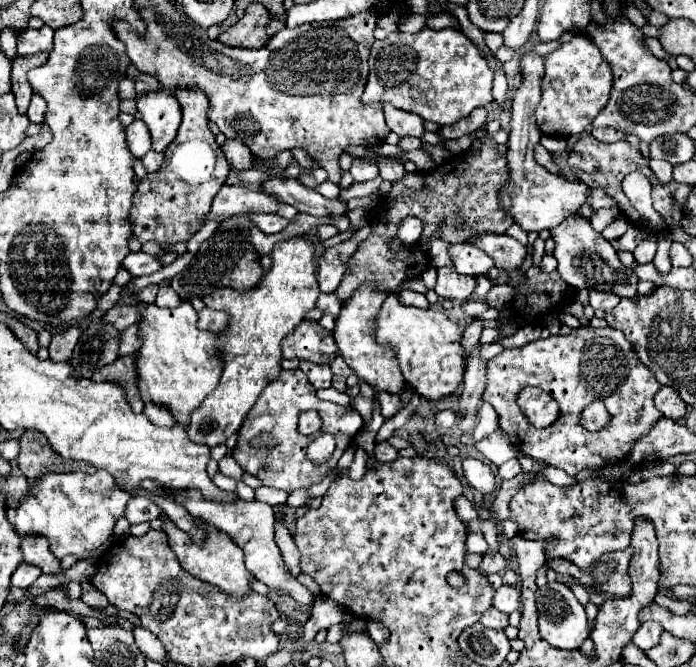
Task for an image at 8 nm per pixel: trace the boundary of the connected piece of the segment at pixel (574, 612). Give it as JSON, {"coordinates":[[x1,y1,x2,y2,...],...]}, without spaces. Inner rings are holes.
{"coordinates":[[548,582,546,586,538,588,536,604,540,614,540,634,548,640,554,648,562,650,580,650,586,638,590,638,590,626,584,612,584,606,574,598,572,590,562,582]]}

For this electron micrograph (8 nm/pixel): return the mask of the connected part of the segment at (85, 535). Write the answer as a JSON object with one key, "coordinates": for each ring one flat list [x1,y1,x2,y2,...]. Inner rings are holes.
{"coordinates":[[98,470,94,474,46,474,28,490,26,500,16,510,14,530,20,536,38,534,48,538,50,550,56,558,74,554,80,560,88,560,112,536,116,520,124,516,128,498,130,492,118,488,116,480,106,470]]}

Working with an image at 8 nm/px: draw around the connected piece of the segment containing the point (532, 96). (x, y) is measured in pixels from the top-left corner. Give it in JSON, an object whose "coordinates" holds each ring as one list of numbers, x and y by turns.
{"coordinates":[[526,52,520,58,520,72,522,72,522,82,512,96,510,140,508,140,508,154,506,154,508,180,498,192,498,202,500,202,500,208,506,214,510,214,522,230,540,232,556,226,568,214,574,214,588,200,588,186,584,186,584,182,572,182,572,180,564,180,562,176,550,174,546,172,544,166,540,166,534,160,534,148,542,138,542,132,534,120,534,110,542,98,540,80,544,76,544,58,534,52]]}

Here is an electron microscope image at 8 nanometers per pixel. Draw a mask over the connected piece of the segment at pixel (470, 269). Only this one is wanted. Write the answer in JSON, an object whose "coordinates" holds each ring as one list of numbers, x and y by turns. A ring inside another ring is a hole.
{"coordinates":[[454,244,450,248,450,254,454,258,454,268,460,274,478,278,482,274,488,274,494,268,494,260,472,244]]}

